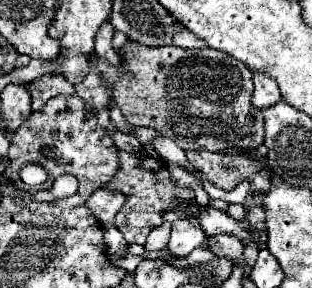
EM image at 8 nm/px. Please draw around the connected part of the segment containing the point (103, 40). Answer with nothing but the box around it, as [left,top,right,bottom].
[95,24,121,66]

